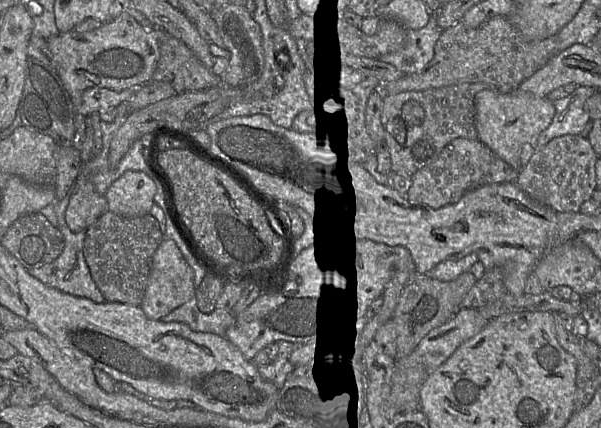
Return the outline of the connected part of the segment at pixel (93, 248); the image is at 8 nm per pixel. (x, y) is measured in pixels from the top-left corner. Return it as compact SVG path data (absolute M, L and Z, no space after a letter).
M106 211L86 230L83 247L85 261L107 302L140 306L147 287L152 256L163 239L160 224L150 213L124 218Z

